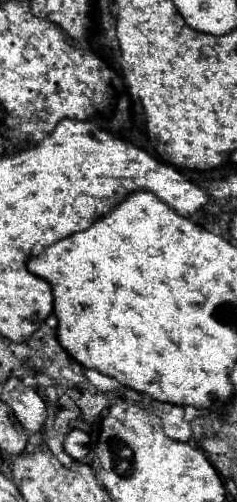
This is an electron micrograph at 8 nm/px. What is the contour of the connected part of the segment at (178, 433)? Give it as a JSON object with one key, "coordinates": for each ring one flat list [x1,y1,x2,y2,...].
{"coordinates":[[173,405,173,409,169,413,163,413,159,417,161,417,161,423,163,423,163,431,171,439,189,441,193,437,193,425,183,419,183,407,181,405]]}

